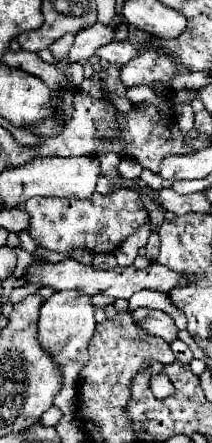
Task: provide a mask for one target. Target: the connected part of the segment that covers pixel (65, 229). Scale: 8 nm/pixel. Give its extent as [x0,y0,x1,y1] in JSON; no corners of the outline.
[23,189,147,253]

